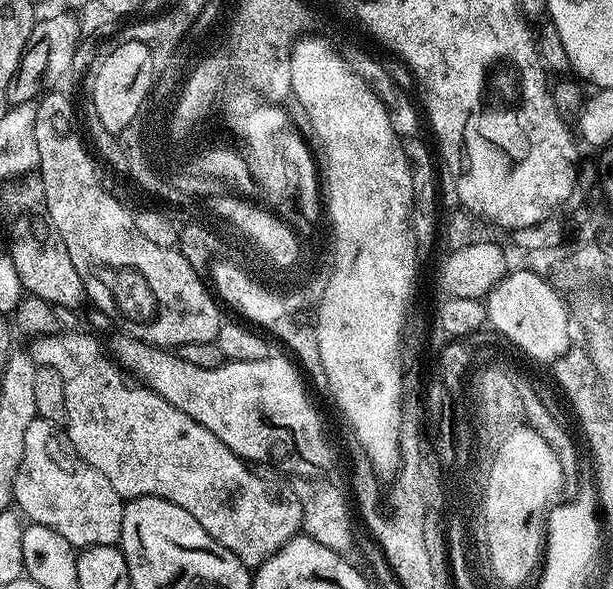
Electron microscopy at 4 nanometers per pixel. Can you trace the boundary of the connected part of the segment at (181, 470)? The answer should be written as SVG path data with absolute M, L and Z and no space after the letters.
M66 330L57 336L39 336L31 344L34 345L29 345L28 351L33 356L35 364L52 366L60 373L60 378L64 378L64 394L68 402L64 431L70 437L72 446L78 451L80 458L84 458L84 462L88 462L88 466L100 470L100 474L104 474L104 478L108 478L108 482L112 482L112 490L116 490L118 496L126 500L135 500L138 496L155 496L180 506L180 510L188 510L188 514L192 514L192 518L196 518L196 522L200 522L200 526L204 526L204 530L208 530L208 534L212 534L212 538L216 538L216 542L220 542L220 546L232 550L232 554L236 554L240 558L240 562L244 562L244 566L251 570L259 568L266 560L276 555L293 536L299 535L302 526L302 506L297 499L295 501L281 500L280 497L273 496L269 486L253 472L255 469L247 461L240 459L232 450L228 450L228 446L224 446L224 442L220 442L220 438L213 436L207 428L200 426L200 422L188 418L188 414L173 408L168 401L160 398L160 394L156 394L142 380L127 374L123 366L111 357L110 361L106 357L105 350L102 349L101 342L96 337L89 336L86 332Z

